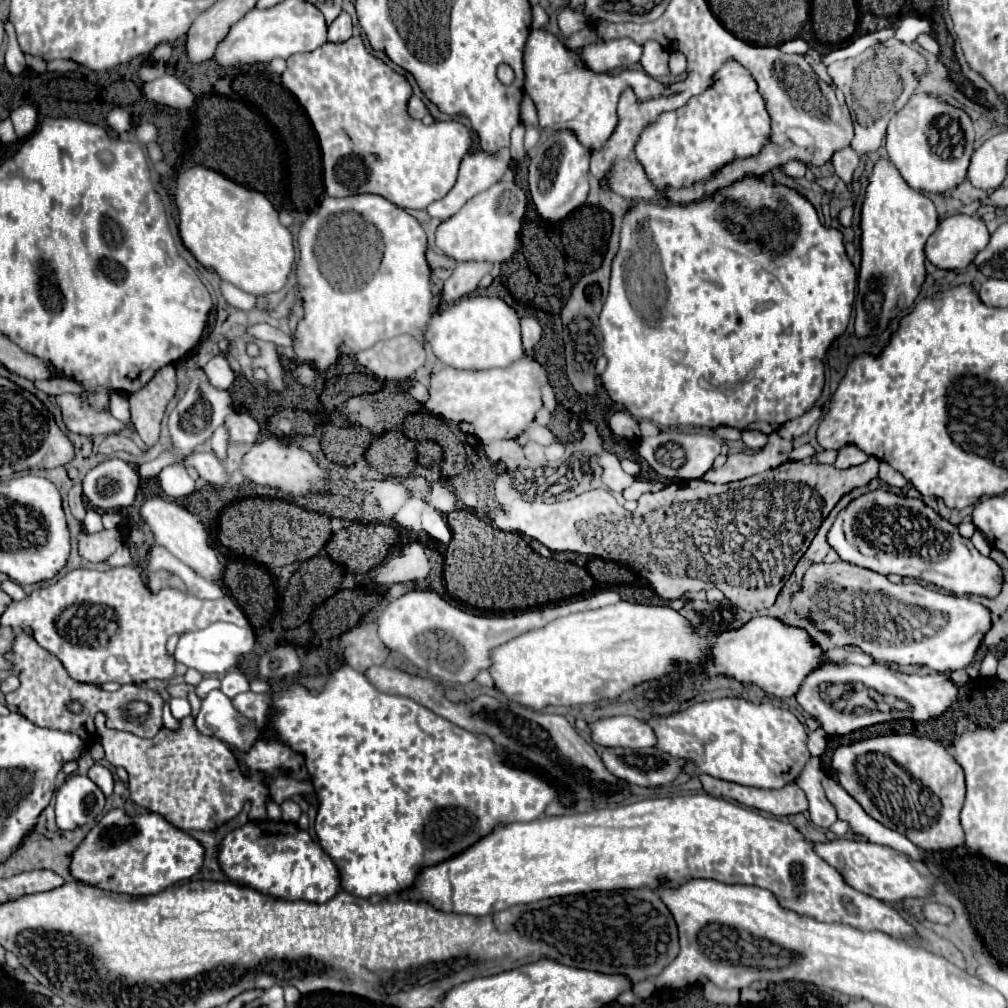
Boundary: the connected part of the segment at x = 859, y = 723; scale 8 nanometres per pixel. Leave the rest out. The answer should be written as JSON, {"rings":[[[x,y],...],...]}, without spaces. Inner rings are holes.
{"rings":[[[824,664],[812,674],[806,676],[806,680],[800,686],[800,700],[796,694],[796,702],[820,722],[822,730],[830,736],[844,736],[854,730],[880,724],[880,722],[890,722],[890,720],[916,720],[916,722],[928,722],[934,718],[944,716],[958,700],[958,686],[952,682],[948,674],[930,674],[930,676],[918,676],[918,674],[902,674],[896,672],[884,664],[874,664],[874,666],[854,666],[854,664]]]}

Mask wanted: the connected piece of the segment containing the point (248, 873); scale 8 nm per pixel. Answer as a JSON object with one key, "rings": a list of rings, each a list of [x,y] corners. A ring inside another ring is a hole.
{"rings":[[[246,820],[222,838],[218,844],[218,862],[228,882],[248,886],[276,900],[306,900],[324,904],[342,892],[340,872],[334,860],[330,860],[308,830],[302,830],[294,822]]]}

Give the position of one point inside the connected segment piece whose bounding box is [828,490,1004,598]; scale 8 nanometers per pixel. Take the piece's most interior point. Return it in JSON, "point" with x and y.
{"point":[889,534]}

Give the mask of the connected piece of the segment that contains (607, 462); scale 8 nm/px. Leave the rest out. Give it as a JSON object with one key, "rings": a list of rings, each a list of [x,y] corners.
{"rings":[[[606,452],[606,454],[598,456],[598,460],[602,466],[602,480],[612,492],[624,492],[634,482],[634,476],[630,476],[622,470],[620,460],[614,454]]]}

